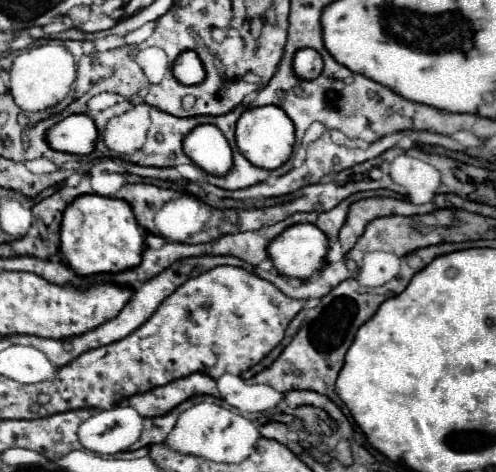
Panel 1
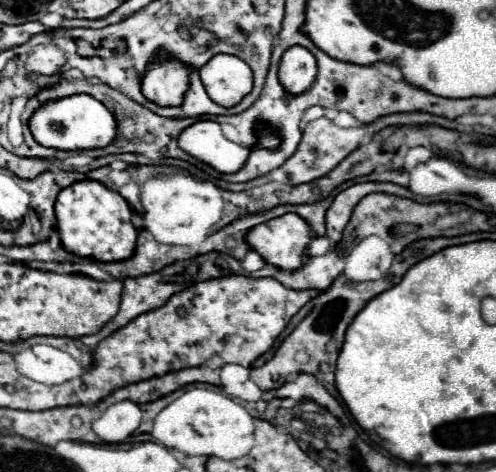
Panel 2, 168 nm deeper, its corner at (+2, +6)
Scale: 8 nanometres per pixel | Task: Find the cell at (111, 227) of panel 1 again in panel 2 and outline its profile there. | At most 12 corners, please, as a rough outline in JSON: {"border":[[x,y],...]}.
{"border":[[96,180],[56,198],[62,246],[100,262],[136,248],[128,202]]}

